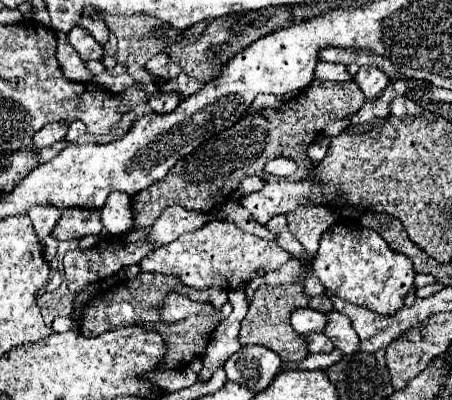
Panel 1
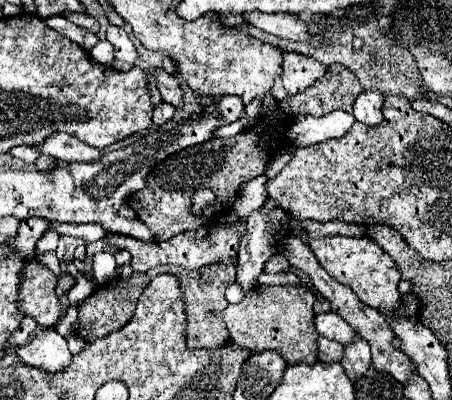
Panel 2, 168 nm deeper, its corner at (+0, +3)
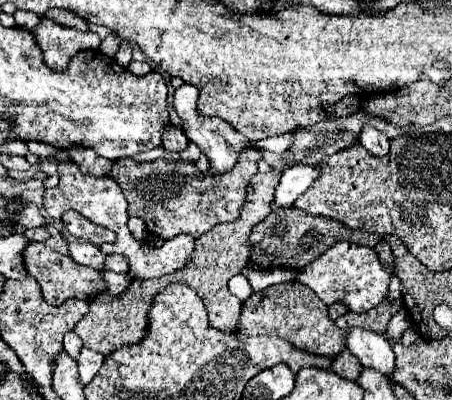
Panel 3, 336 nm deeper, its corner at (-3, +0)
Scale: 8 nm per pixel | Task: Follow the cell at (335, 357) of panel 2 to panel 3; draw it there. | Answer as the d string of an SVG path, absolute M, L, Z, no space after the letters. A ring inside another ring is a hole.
M344 349L344 351L332 361L330 369L332 369L336 375L354 381L356 375L358 375L358 369L360 369L360 361L358 361L348 349Z

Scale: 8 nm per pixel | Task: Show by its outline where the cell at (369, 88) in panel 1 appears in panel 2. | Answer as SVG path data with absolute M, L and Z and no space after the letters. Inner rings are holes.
M373 90L361 92L359 98L355 100L353 116L357 122L363 122L367 126L377 126L383 120L381 106L383 106L383 96L379 92L373 92Z

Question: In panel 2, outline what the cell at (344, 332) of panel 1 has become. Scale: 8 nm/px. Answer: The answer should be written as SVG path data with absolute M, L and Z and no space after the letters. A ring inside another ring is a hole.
M357 338L353 344L345 346L345 356L341 360L341 366L345 368L351 380L361 380L365 372L371 368L369 344L363 338Z

